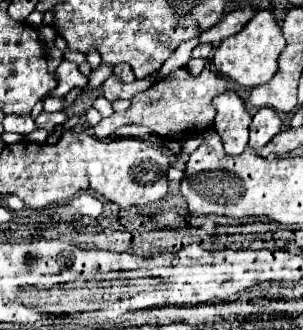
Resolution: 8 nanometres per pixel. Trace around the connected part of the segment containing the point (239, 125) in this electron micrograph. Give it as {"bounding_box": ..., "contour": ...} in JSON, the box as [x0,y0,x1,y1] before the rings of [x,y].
{"bounding_box":[212,91,252,155],"contour":[[[226,91],[212,103],[216,107],[214,127],[222,137],[226,153],[240,155],[248,145],[248,127],[252,119],[244,107],[244,101],[234,91]]]}

